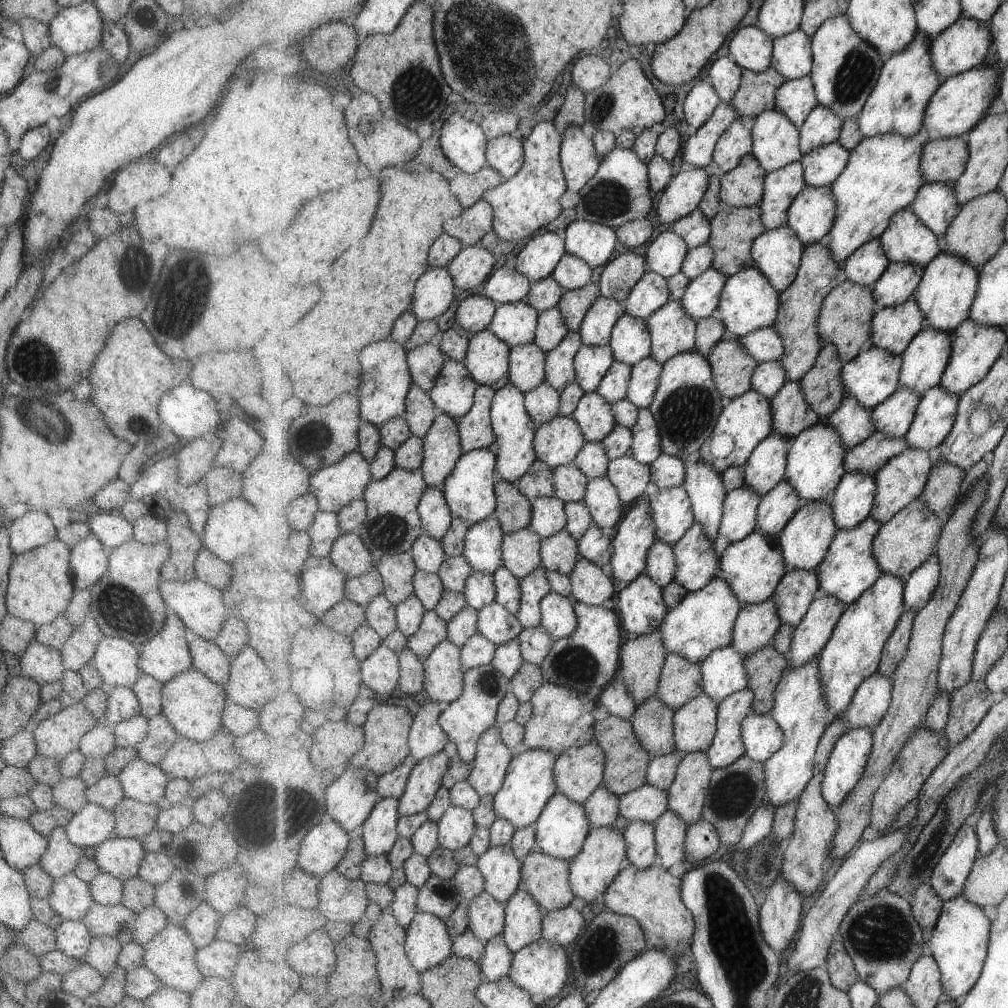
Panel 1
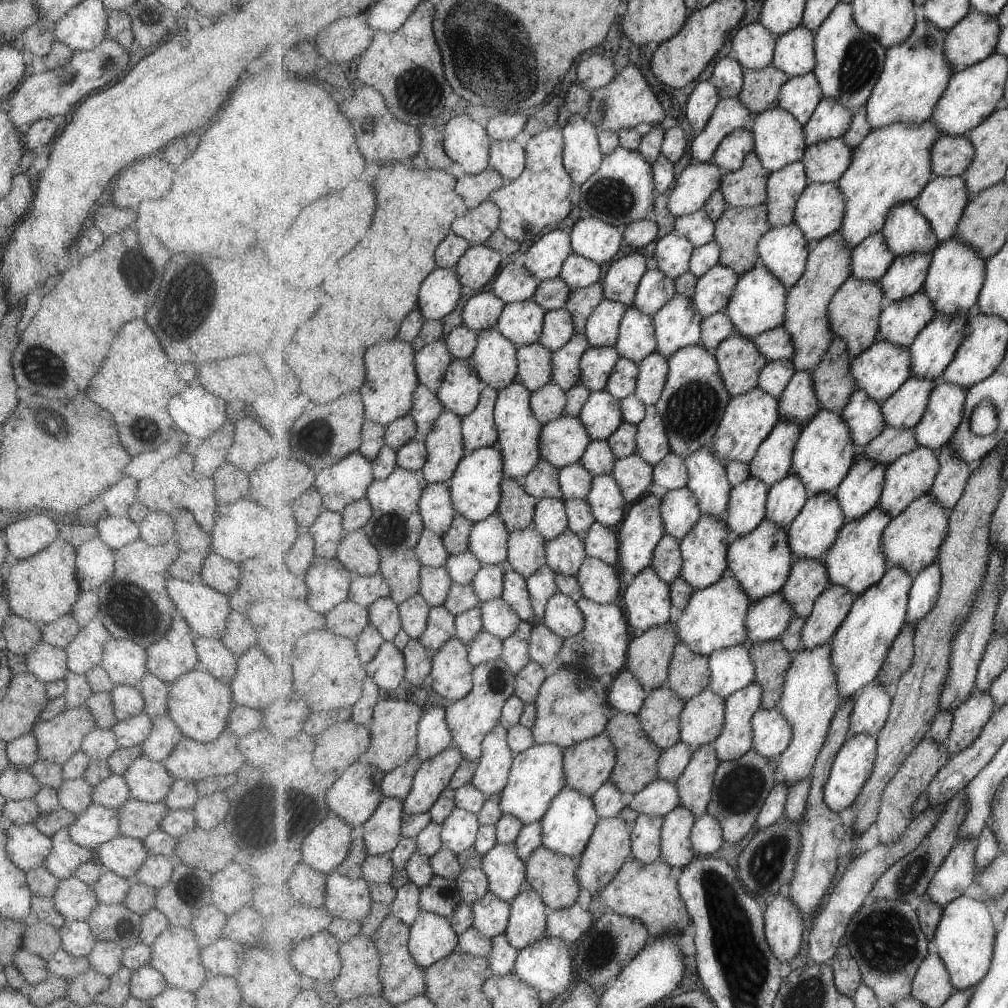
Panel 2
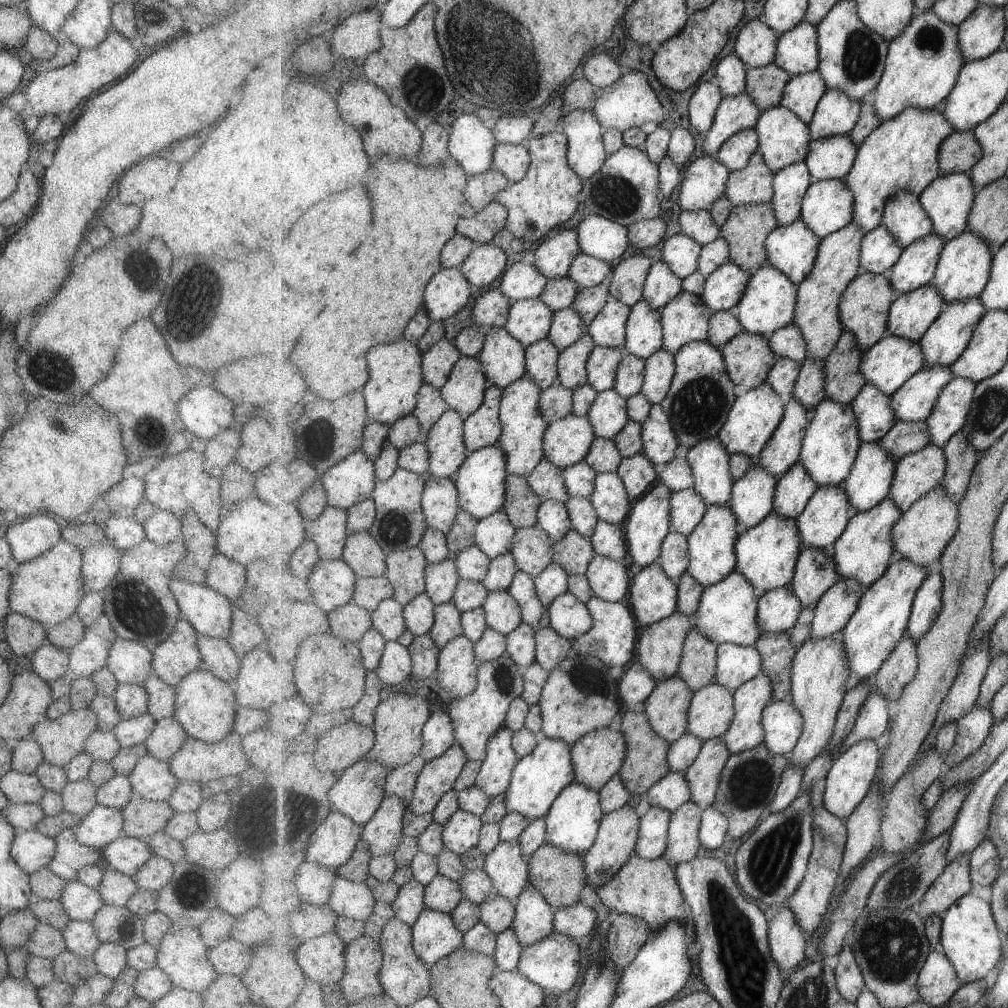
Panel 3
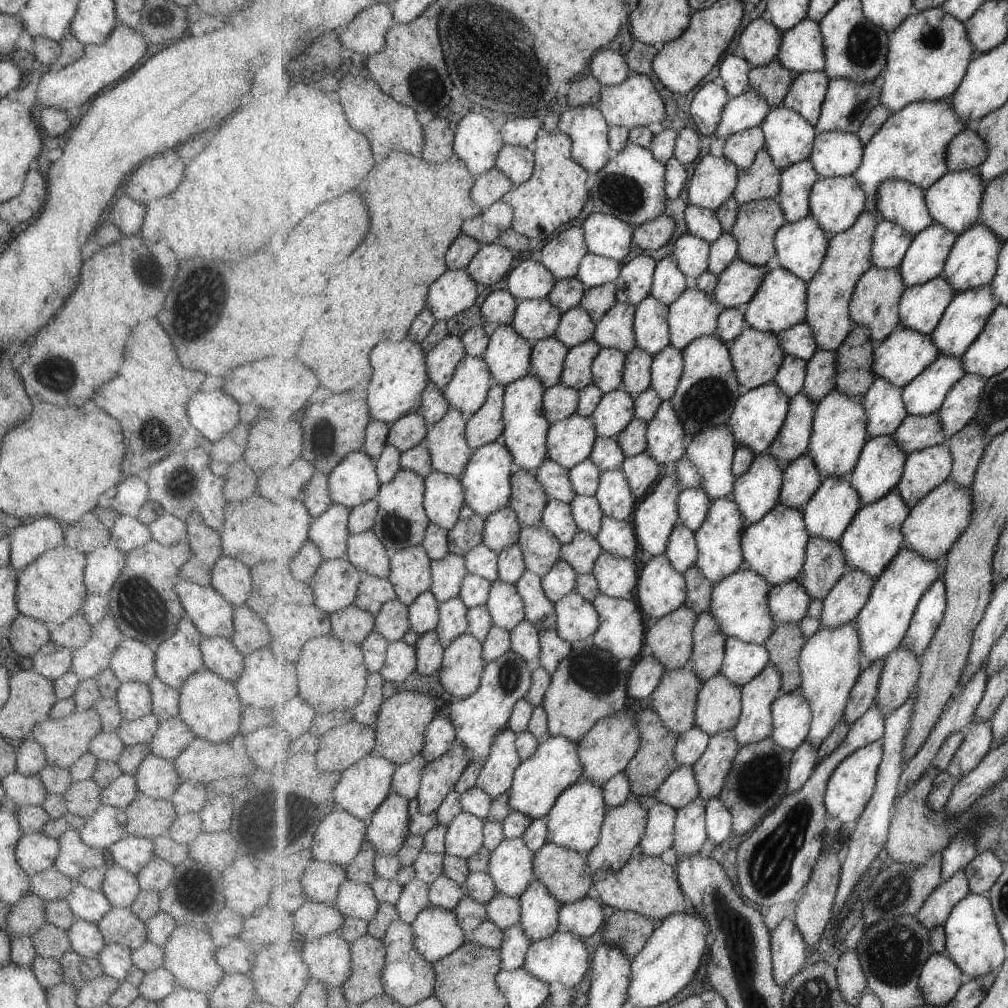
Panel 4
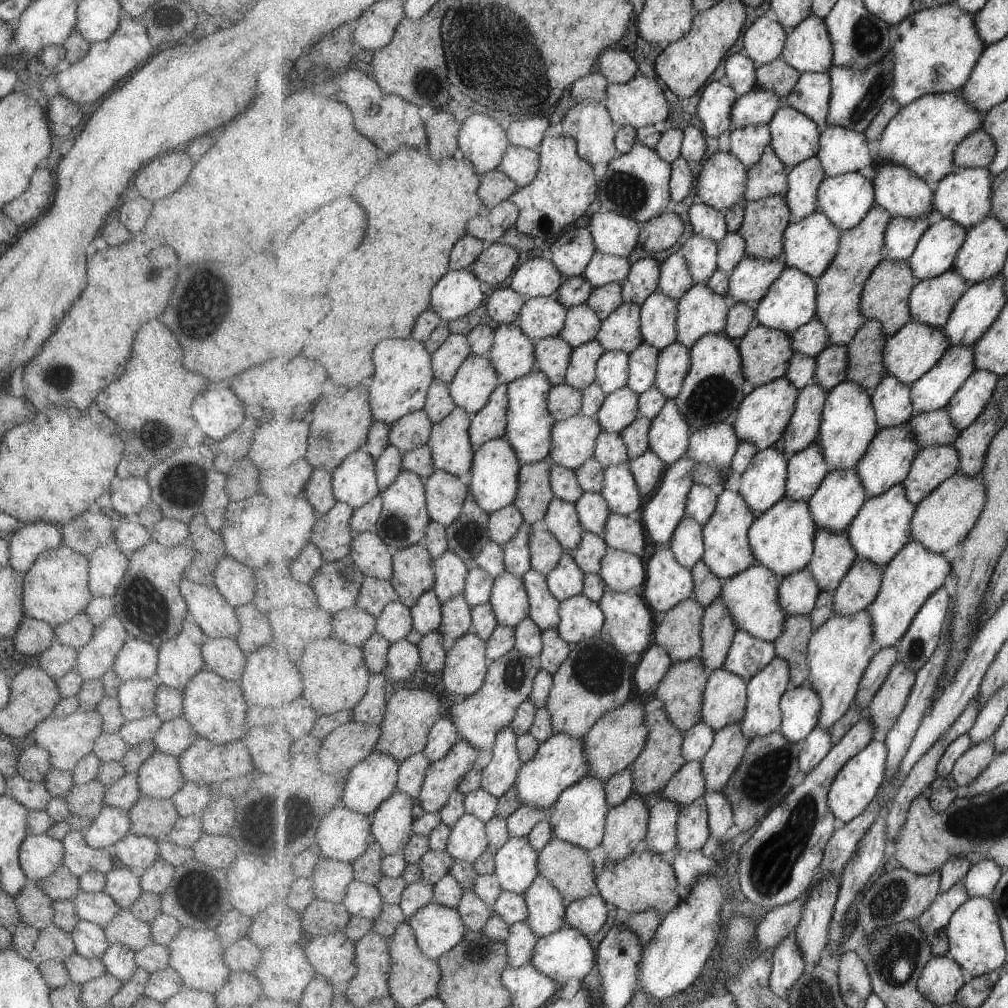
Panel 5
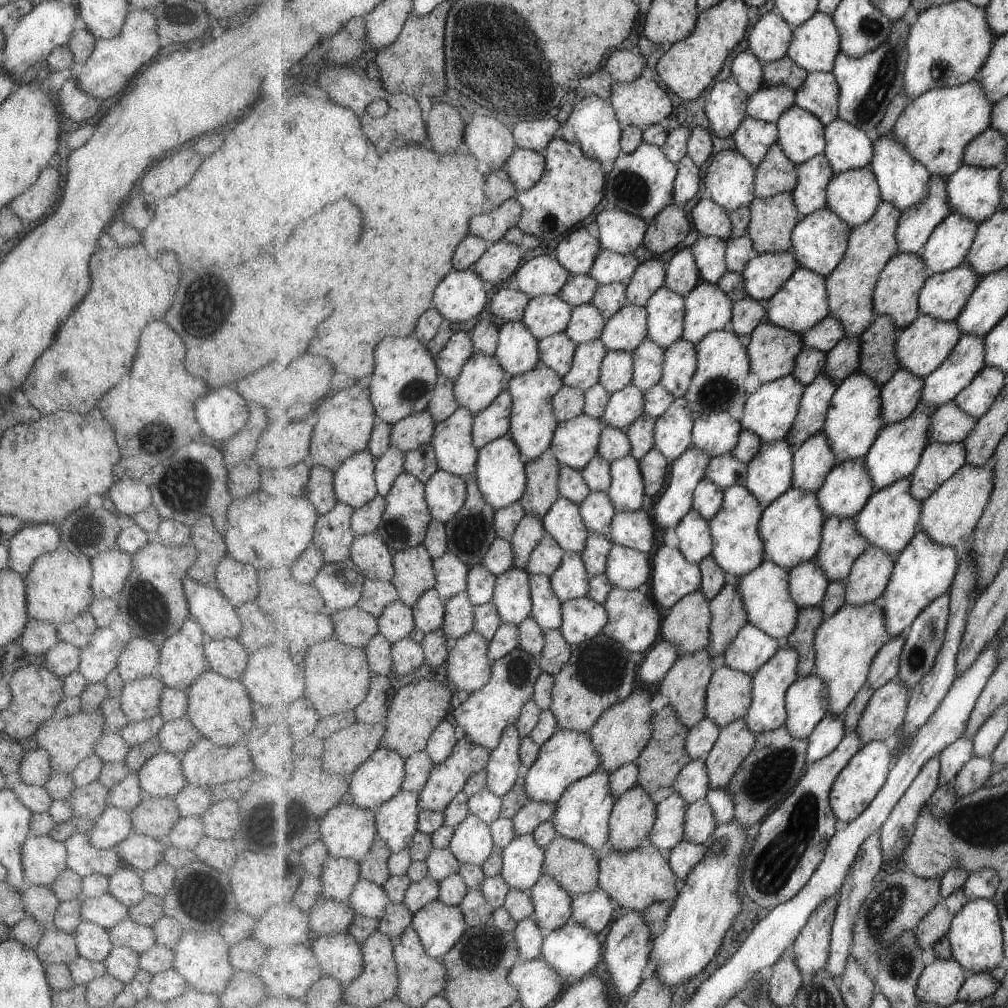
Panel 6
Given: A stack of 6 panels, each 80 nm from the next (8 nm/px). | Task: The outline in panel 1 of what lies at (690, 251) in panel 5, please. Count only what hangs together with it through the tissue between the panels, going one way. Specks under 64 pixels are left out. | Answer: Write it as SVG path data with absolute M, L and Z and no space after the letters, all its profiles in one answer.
M665 231L648 247L645 258L651 272L670 279L683 270L690 250L684 237L675 231Z

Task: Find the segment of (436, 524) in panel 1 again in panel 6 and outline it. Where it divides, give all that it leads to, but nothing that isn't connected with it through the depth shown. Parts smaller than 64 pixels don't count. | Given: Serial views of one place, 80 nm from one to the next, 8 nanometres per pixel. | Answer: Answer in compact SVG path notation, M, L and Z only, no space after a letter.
M440 468L426 482L426 499L432 518L447 524L468 499L467 480Z

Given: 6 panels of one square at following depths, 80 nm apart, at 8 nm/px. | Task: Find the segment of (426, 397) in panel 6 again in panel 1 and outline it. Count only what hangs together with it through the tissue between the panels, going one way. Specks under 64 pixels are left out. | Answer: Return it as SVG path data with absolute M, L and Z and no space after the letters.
M411 310L401 317L396 324L391 338L377 344L371 344L361 352L361 364L363 364L363 382L361 406L362 418L375 423L380 427L393 418L401 418L408 410L408 394L412 390L414 380L408 363L408 348L404 345L416 331L418 318Z

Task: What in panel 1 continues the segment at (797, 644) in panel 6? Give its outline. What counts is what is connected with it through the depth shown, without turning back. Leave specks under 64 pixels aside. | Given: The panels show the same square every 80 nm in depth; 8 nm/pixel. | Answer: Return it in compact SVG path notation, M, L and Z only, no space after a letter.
M772 643L746 656L746 667L750 672L748 686L756 692L753 712L772 712L776 703L777 687L789 666L788 656Z

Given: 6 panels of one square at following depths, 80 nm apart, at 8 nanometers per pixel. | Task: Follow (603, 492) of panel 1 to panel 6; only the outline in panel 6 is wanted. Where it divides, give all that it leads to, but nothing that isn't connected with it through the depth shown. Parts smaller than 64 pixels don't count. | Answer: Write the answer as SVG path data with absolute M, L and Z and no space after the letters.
M628 454L625 458L617 459L612 463L612 475L608 493L618 512L641 510L647 492L638 458Z

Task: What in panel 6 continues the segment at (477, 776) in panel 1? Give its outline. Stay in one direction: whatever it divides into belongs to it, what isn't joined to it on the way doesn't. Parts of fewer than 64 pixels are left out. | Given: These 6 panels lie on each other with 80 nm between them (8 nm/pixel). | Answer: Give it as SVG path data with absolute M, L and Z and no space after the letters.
M515 725L504 730L502 741L493 750L485 770L488 772L488 789L504 797L516 786L521 774L524 774L520 757L522 737Z

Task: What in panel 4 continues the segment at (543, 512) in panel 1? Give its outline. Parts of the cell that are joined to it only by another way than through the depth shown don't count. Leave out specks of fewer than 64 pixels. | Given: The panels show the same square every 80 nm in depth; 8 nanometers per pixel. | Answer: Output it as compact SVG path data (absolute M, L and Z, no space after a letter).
M551 499L544 510L543 526L553 531L563 545L571 544L580 531L573 516L572 504Z

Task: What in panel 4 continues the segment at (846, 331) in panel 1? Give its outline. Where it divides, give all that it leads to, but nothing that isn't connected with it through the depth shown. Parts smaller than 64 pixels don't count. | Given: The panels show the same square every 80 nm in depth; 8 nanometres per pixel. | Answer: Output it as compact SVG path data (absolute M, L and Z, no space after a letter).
M872 267L857 282L855 294L853 294L851 304L849 304L849 312L851 312L855 324L863 324L865 328L869 328L869 336L876 345L888 339L900 327L900 303L905 290L905 280L901 276L899 267L891 270Z

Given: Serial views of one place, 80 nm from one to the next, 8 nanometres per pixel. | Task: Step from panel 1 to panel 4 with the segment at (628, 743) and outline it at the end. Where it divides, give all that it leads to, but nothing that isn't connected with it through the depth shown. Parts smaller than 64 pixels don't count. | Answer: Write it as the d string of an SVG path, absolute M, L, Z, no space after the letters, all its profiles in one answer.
M641 709L637 711L635 722L639 728L640 748L637 756L629 762L629 767L625 770L629 776L629 782L632 785L632 792L637 796L653 796L657 792L657 788L669 779L680 766L677 764L676 747L679 736L669 732L661 722L661 716L657 716L657 712L650 709Z

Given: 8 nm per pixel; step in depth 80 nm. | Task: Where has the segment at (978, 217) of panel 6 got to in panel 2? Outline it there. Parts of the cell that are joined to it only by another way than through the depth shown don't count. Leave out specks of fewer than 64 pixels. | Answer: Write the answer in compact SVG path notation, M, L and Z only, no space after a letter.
M936 177L915 200L919 212L929 220L940 243L952 240L971 197L965 180Z

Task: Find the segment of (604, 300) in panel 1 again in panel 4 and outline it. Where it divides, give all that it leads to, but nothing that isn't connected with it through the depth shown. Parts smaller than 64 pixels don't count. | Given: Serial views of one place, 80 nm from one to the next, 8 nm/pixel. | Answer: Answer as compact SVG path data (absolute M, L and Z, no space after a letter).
M617 302L601 322L597 323L594 339L605 349L616 348L628 354L637 348L635 325L636 306Z

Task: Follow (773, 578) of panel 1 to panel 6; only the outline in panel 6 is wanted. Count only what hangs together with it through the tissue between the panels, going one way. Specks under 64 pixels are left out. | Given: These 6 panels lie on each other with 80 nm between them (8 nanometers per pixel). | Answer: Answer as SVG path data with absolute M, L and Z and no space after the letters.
M791 487L779 499L765 508L760 520L760 533L765 541L766 560L771 559L780 567L791 570L798 564L805 563L818 556L824 535L824 524L827 516L818 497L818 491L804 491L799 487Z

